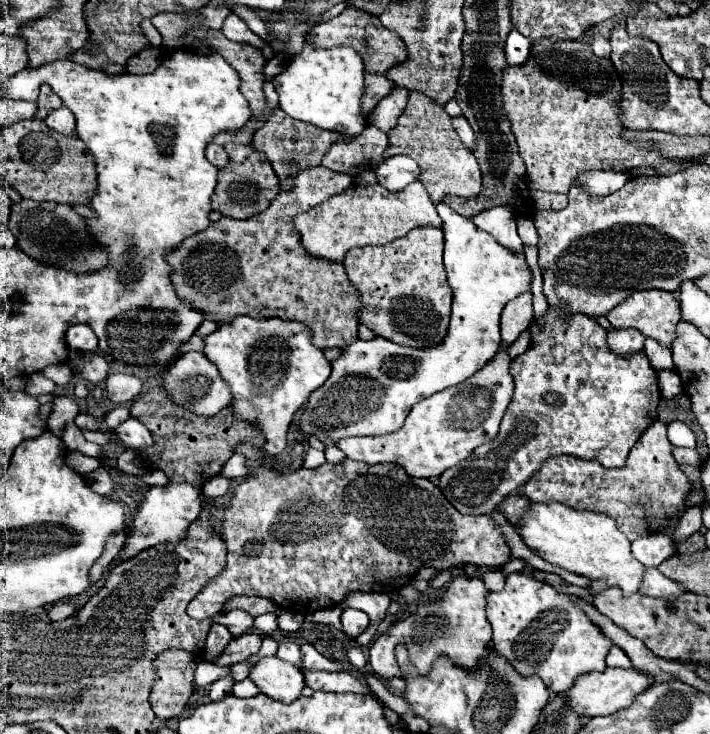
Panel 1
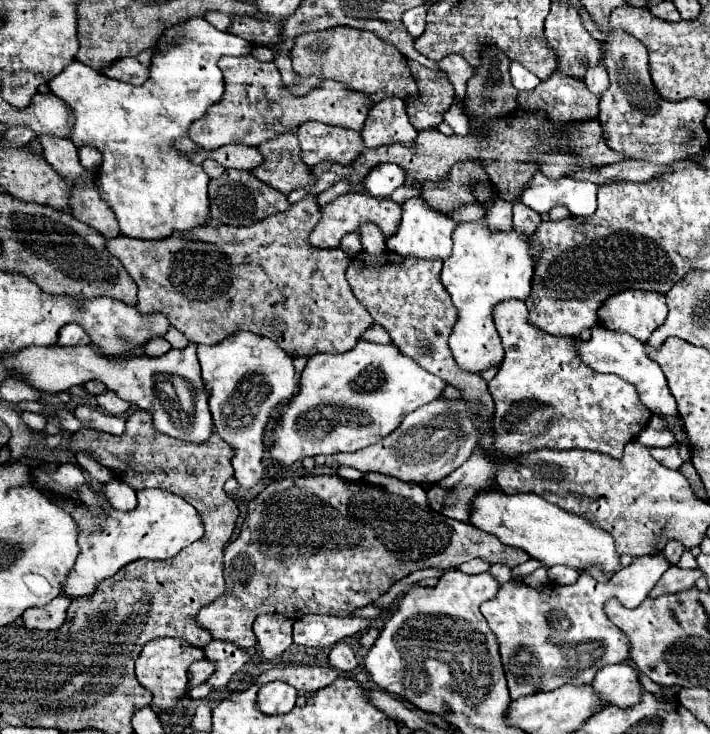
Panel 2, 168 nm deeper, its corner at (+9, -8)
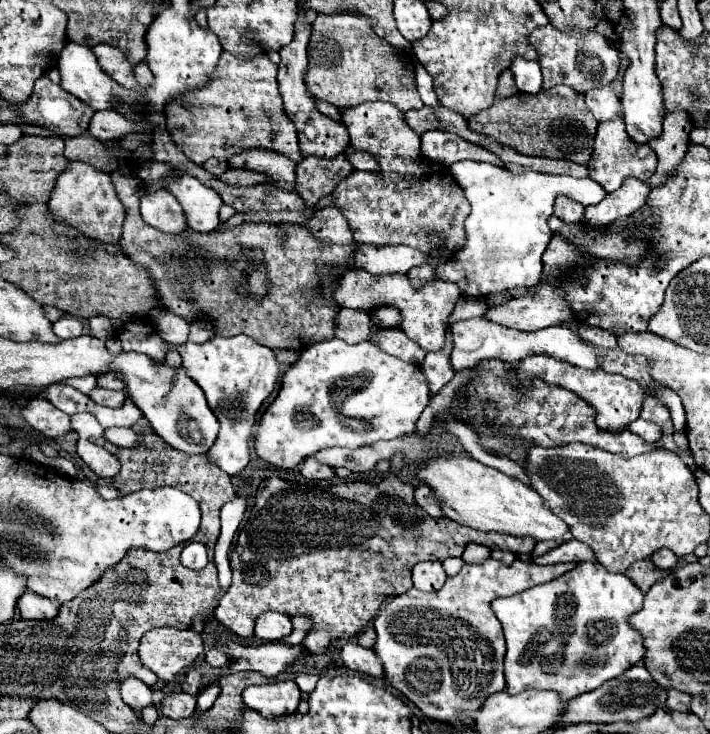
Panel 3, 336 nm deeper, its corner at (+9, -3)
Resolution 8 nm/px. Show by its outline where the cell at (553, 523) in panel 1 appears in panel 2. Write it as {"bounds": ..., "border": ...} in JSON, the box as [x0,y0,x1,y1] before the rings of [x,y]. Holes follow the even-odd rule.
{"bounds":[470,488,620,572],"border":[[[496,488],[486,494],[482,492],[476,496],[470,522],[492,536],[498,536],[504,544],[526,550],[532,558],[544,562],[546,566],[564,564],[576,570],[584,570],[590,564],[600,564],[604,572],[616,572],[620,564],[620,556],[616,554],[614,540],[608,532],[596,528],[582,516],[564,512],[560,506],[546,502],[536,494],[504,496]]]}

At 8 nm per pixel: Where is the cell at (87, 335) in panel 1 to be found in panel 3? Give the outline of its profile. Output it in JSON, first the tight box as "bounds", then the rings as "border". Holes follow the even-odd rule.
{"bounds":[54,317,84,339],"border":[[[62,317],[60,321],[54,323],[54,333],[60,339],[72,339],[72,337],[80,337],[84,331],[84,325],[78,317]]]}

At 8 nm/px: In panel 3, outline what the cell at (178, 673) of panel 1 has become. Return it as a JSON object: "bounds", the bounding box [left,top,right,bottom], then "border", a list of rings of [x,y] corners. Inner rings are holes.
{"bounds":[138,627,204,681],"border":[[[158,627],[150,629],[138,647],[138,657],[144,667],[154,671],[160,681],[172,681],[180,671],[196,663],[204,653],[204,643],[200,633],[194,629],[174,629]]]}

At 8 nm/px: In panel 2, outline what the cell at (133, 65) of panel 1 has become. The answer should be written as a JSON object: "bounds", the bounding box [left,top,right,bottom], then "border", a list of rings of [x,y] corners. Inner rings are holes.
{"bounds":[102,58,148,84],"border":[[[120,58],[120,60],[112,62],[110,66],[106,66],[102,72],[110,78],[130,82],[130,84],[144,84],[146,76],[148,76],[148,68],[138,64],[136,58]]]}

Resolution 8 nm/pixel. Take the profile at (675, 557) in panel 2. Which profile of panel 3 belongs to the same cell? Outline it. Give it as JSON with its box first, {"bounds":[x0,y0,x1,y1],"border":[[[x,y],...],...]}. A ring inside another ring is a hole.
{"bounds":[652,549,678,569],"border":[[[660,549],[660,551],[656,551],[654,555],[652,555],[652,561],[654,561],[654,565],[656,567],[660,567],[660,569],[672,569],[672,567],[676,567],[678,565],[678,557],[670,551],[670,549]]]}

